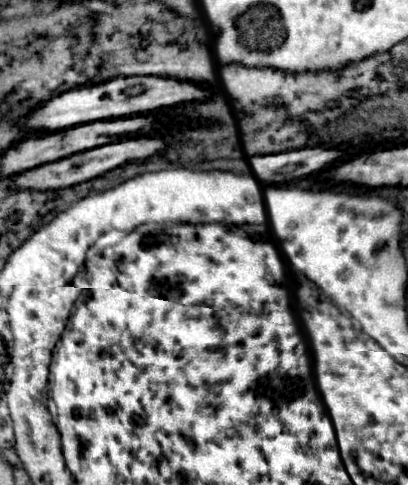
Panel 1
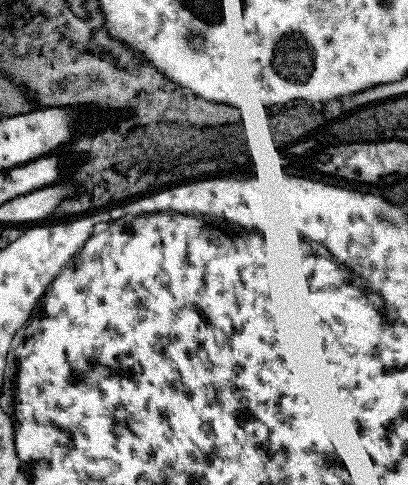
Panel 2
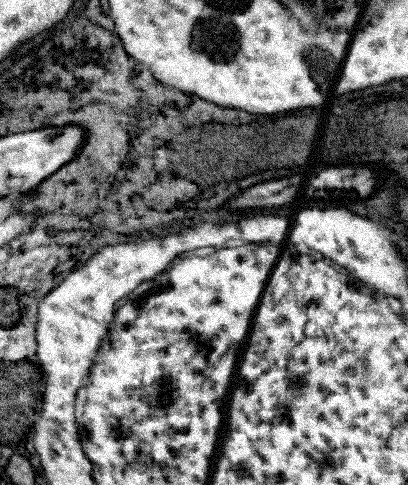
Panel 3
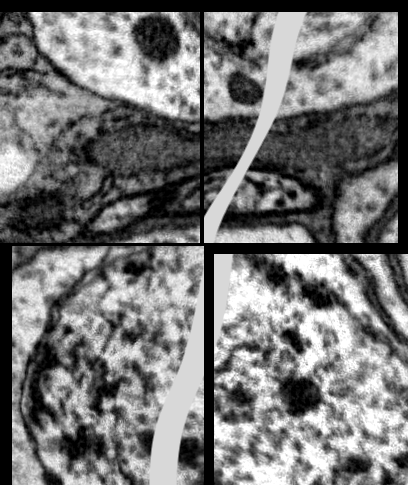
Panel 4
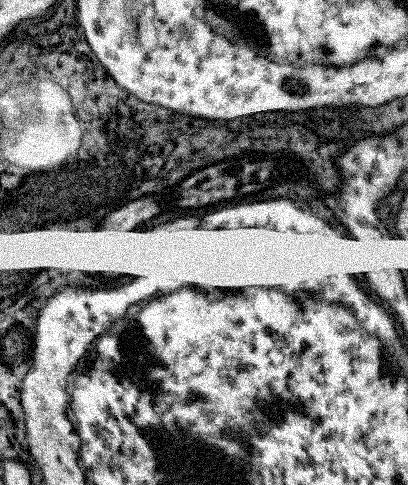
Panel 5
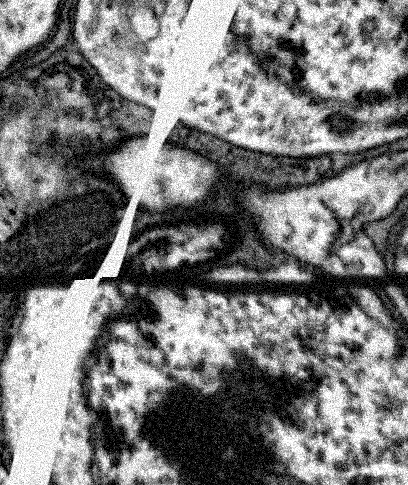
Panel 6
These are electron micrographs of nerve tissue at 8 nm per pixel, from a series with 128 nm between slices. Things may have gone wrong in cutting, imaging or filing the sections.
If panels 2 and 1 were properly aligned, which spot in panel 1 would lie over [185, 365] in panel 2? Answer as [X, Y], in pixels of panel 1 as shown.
[228, 368]

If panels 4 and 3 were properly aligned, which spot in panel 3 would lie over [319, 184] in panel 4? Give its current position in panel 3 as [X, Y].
[351, 174]

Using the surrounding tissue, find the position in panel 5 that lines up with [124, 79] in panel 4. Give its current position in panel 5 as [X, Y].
[150, 72]

